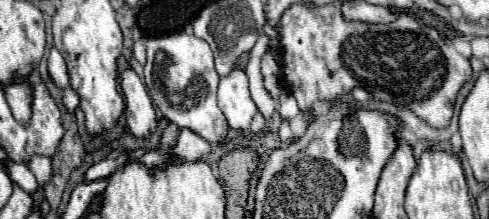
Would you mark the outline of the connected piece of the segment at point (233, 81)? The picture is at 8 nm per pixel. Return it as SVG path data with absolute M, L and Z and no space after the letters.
M234 68L228 76L220 78L218 86L218 106L224 112L228 126L232 130L248 130L254 114L258 112L254 100L250 98L248 76L244 70Z

